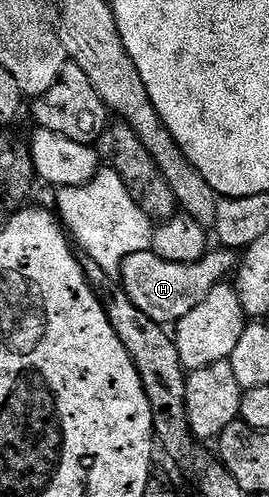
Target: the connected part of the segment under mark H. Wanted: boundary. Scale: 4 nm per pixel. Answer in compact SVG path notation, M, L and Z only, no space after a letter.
M222 247L209 250L201 260L192 264L169 263L149 249L126 257L120 270L120 283L132 303L144 315L160 326L170 327L198 307L215 286L237 270L239 263L239 256L233 250Z

